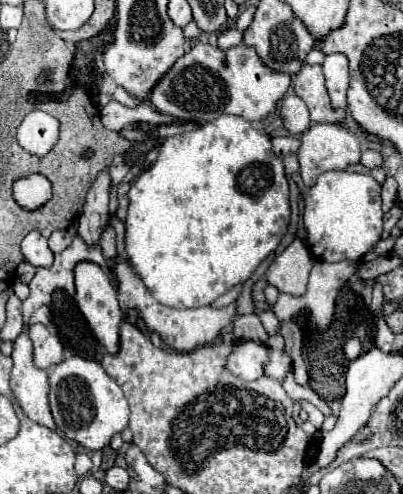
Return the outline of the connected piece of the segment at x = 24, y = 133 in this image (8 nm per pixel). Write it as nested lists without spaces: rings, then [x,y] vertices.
[[[30,110],[18,126],[16,140],[26,152],[34,156],[44,156],[58,142],[58,132],[60,124],[52,114],[42,110]]]

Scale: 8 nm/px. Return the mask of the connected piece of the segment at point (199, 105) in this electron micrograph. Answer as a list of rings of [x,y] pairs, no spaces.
[[[198,42],[190,52],[176,60],[168,74],[152,90],[150,104],[172,114],[182,122],[210,122],[222,114],[236,114],[248,122],[262,120],[272,114],[278,100],[290,88],[290,74],[268,68],[252,46],[238,44],[228,50],[220,50],[212,44]]]

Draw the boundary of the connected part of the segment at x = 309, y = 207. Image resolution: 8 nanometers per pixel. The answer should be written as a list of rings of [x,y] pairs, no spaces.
[[[324,172],[304,196],[303,222],[310,252],[316,260],[340,262],[364,258],[382,234],[382,186],[370,174]]]

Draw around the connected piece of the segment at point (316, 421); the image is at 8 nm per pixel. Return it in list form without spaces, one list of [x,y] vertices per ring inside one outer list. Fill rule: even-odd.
[[[302,402],[302,408],[308,412],[308,420],[320,430],[322,428],[322,422],[324,422],[324,414],[316,406],[312,406],[310,402]]]

